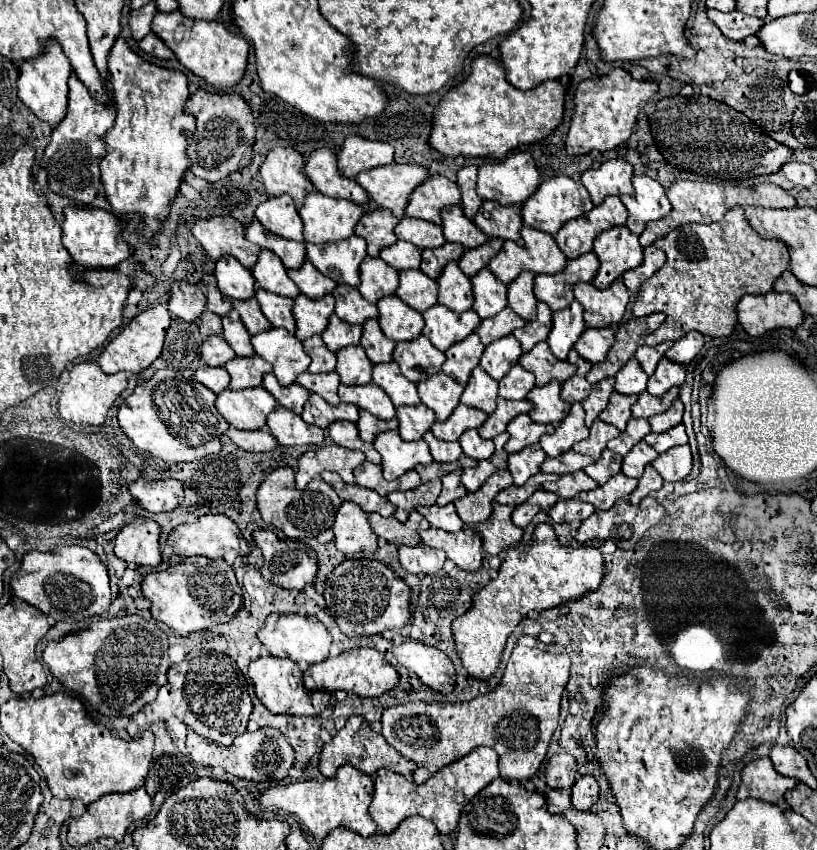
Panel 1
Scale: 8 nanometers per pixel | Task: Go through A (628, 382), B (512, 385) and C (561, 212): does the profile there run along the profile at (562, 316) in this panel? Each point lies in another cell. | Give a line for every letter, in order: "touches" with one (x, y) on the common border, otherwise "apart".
A: apart
B: apart
C: apart

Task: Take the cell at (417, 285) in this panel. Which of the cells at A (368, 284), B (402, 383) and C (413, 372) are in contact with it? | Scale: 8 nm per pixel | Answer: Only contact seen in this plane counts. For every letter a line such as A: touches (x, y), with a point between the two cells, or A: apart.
A: touches (398, 283)
B: apart
C: apart

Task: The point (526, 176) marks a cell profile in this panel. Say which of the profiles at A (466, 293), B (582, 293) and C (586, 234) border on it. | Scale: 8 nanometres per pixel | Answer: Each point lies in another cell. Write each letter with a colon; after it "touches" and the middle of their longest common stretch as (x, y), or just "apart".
A: apart
B: apart
C: apart

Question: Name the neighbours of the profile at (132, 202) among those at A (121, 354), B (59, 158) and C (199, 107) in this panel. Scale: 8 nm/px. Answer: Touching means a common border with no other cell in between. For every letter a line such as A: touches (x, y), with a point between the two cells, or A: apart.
A: apart
B: touches (105, 147)
C: touches (194, 130)

